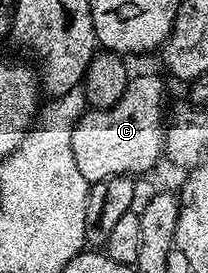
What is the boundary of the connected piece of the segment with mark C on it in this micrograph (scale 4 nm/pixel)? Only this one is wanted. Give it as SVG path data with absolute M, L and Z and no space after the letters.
M141 75L130 78L129 87L121 100L107 111L96 109L86 110L81 120L75 124L73 129L73 148L75 149L75 163L79 165L79 173L90 185L128 175L138 177L144 171L149 171L157 162L162 162L165 153L166 124L161 124L161 106L165 103L165 83L157 75Z

